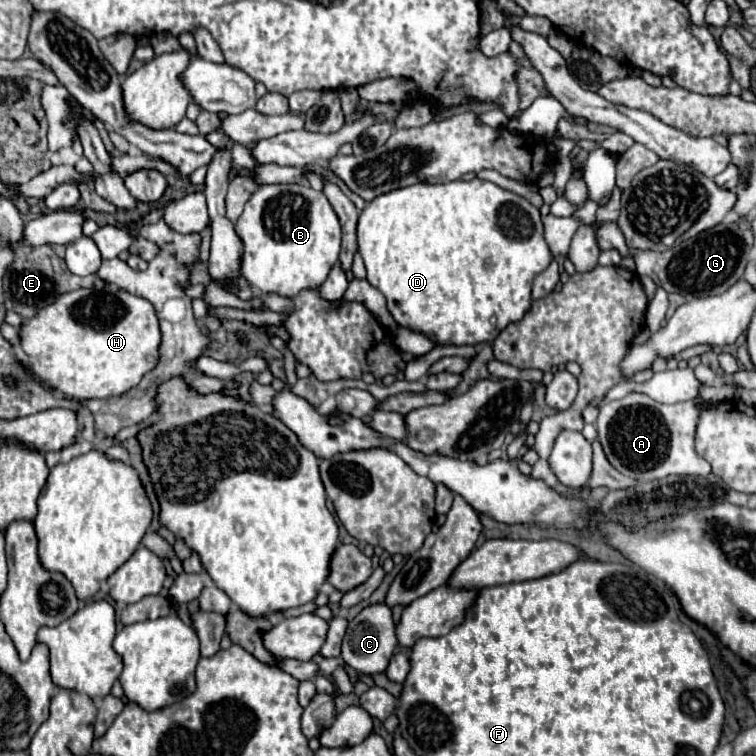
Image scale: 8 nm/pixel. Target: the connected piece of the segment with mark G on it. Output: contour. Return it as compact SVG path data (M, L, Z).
M738 219L730 225L716 225L704 233L700 233L694 239L684 241L682 245L676 245L672 249L666 249L666 253L650 253L650 251L632 251L626 247L626 241L622 233L618 233L616 223L610 223L598 231L598 243L604 249L616 247L620 255L634 255L638 265L638 275L652 277L664 291L668 293L680 293L686 299L692 297L706 297L706 295L720 295L726 289L730 289L734 283L740 281L744 275L744 269L748 265L750 253L752 253L752 231L748 219Z

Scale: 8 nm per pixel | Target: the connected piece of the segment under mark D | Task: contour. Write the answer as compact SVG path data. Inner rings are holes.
M472 179L472 181L450 181L450 183L418 183L418 185L410 185L404 189L394 189L390 193L384 193L380 197L376 197L374 201L370 201L364 211L360 213L358 219L358 249L364 257L364 265L366 265L366 279L370 281L370 285L374 285L388 301L388 309L392 313L392 317L396 319L398 325L402 327L410 327L412 331L424 333L428 335L432 341L436 341L438 345L474 345L474 343L490 343L494 341L502 329L506 329L506 325L520 321L524 317L524 313L530 309L530 287L532 287L532 279L550 265L552 261L552 253L550 247L544 241L544 225L540 219L540 211L526 201L524 197L510 193L490 181L482 181L482 179Z

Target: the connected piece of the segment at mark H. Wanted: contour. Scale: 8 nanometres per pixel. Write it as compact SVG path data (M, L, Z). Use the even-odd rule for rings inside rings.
M78 289L74 293L64 293L48 305L40 309L30 321L26 321L20 329L22 349L28 355L28 369L36 379L40 379L46 387L56 387L64 397L74 401L86 399L106 399L114 395L122 395L136 387L140 379L152 371L160 359L160 325L158 315L150 301L132 295L122 289Z

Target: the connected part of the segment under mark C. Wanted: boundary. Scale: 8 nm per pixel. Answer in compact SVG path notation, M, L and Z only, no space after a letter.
M378 603L378 605L362 609L354 617L354 621L350 621L344 641L342 641L342 659L346 661L346 665L354 667L356 671L360 671L364 675L386 673L388 661L390 661L396 645L398 645L398 641L396 641L396 633L394 633L392 611L384 603Z

